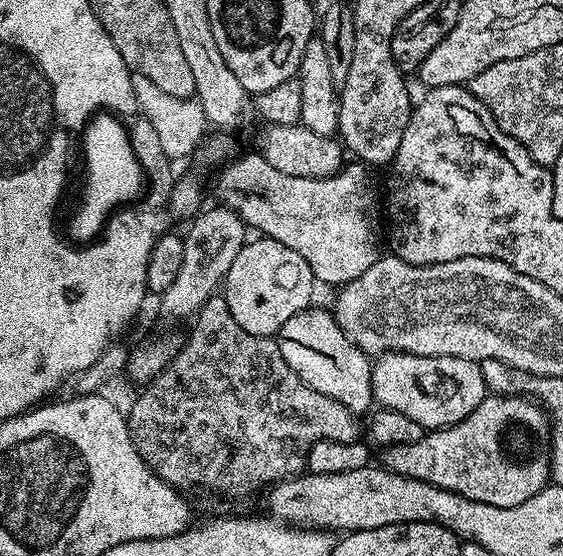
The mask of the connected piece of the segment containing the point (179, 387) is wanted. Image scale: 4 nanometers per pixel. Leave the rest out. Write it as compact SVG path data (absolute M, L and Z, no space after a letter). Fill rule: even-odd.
M213 293L212 297L206 300L206 304L202 304L192 324L188 339L177 349L172 363L153 382L147 383L141 389L144 391L137 396L136 403L126 410L128 431L138 456L163 482L170 484L177 492L184 495L185 499L193 503L196 501L204 510L220 510L223 506L232 506L239 498L250 497L255 490L263 491L275 483L297 477L305 469L310 448L314 448L314 444L318 444L324 438L335 442L355 442L361 437L362 426L361 423L360 426L356 423L359 422L357 415L353 414L350 408L346 408L346 404L338 404L338 400L330 396L322 396L322 392L314 392L310 384L302 381L294 372L294 368L290 368L290 364L282 360L280 343L275 337L263 338L246 332L246 328L242 328L242 324L238 324L238 320L230 316L230 304L226 304L223 293Z

